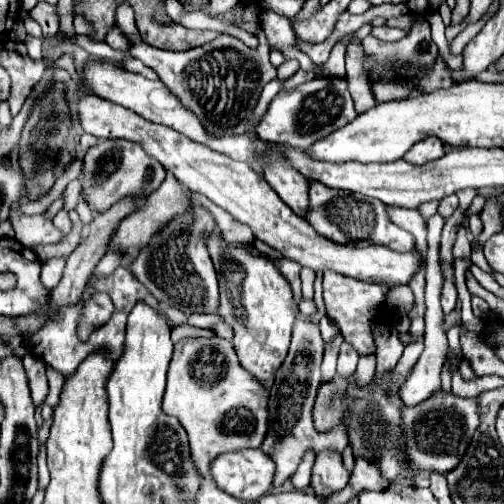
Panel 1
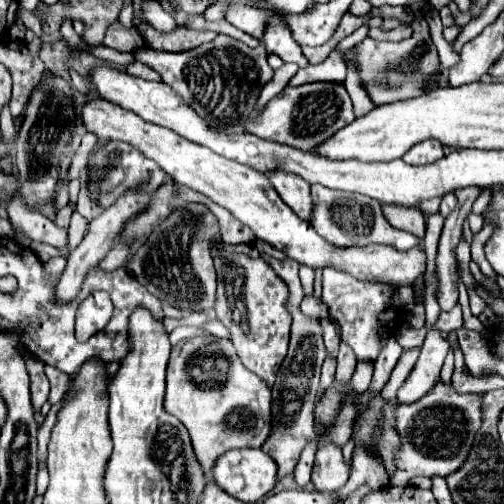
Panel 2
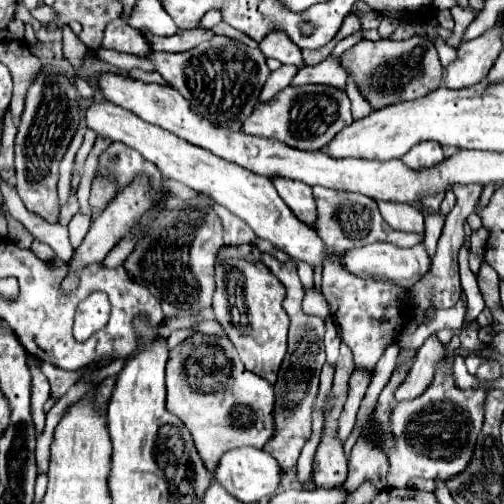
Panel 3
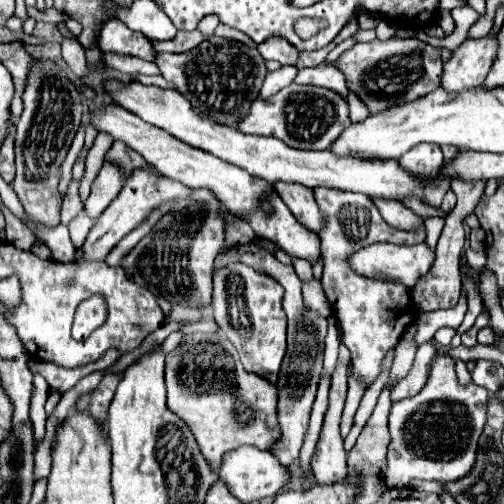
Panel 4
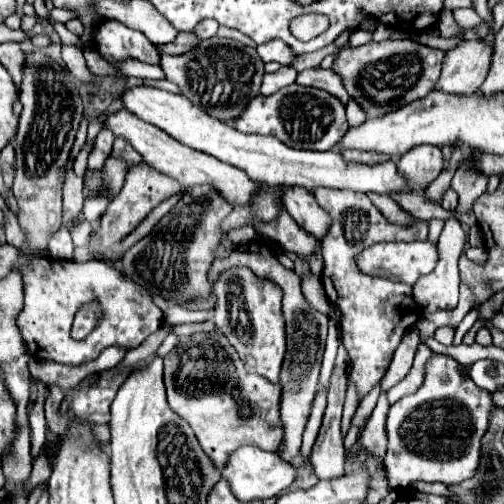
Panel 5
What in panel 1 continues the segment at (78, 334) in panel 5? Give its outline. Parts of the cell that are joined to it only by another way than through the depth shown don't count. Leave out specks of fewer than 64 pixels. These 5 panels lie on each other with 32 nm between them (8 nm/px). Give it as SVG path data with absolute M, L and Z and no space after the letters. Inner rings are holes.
M94 294L92 300L86 302L80 322L80 338L86 338L94 326L104 324L112 314L112 300L108 294Z

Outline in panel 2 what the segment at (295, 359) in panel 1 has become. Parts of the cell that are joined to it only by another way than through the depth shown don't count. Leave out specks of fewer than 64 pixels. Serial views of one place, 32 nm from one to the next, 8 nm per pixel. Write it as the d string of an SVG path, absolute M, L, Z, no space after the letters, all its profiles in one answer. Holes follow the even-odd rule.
M262 256L266 262L272 264L272 268L278 272L278 276L282 280L286 280L288 288L290 288L290 300L288 300L288 308L292 312L292 332L290 332L290 350L280 366L280 372L276 376L276 382L272 386L272 430L268 440L264 442L262 450L266 454L270 454L276 464L278 464L278 482L292 474L302 450L316 440L318 448L322 444L336 444L340 448L344 448L344 444L350 440L350 432L352 432L352 416L356 416L356 398L352 398L338 420L338 426L334 426L330 432L324 434L316 434L314 430L314 422L312 422L312 410L314 410L314 400L318 396L318 382L320 382L320 366L324 362L326 356L326 348L322 342L322 328L320 322L316 318L308 318L300 312L300 302L302 302L302 286L300 286L300 278L298 278L298 268L300 264L296 264L294 260L286 258L286 260L276 260L272 256Z

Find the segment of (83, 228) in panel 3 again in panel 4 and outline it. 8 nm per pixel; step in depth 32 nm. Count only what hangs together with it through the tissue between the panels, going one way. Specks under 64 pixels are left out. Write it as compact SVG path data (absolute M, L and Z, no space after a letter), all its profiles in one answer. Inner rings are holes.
M82 212L82 214L78 214L70 224L68 224L68 228L70 228L70 238L72 238L72 244L74 244L74 248L80 248L82 244L84 244L84 240L86 240L86 234L88 234L88 230L92 228L92 220Z

